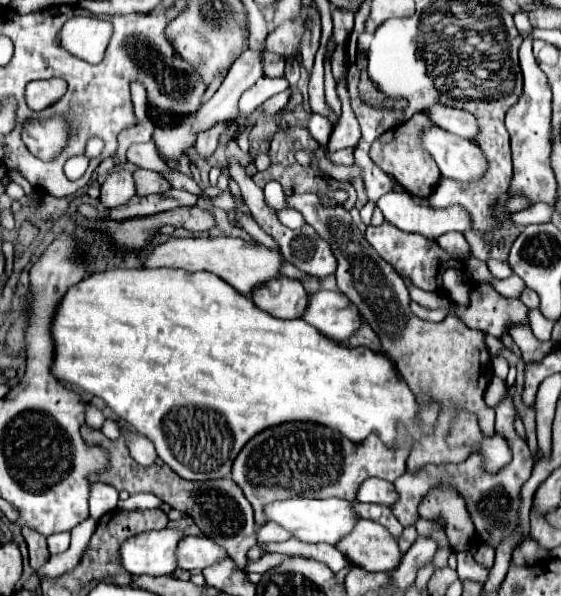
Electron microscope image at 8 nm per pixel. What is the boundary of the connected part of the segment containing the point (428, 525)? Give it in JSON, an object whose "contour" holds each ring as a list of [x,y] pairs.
{"contour":[[[420,518],[414,526],[416,526],[418,534],[424,534],[424,536],[428,536],[428,534],[430,534],[430,536],[434,536],[434,538],[438,540],[438,544],[440,544],[440,546],[448,546],[446,534],[444,534],[444,532],[440,532],[440,530],[438,530],[438,526],[436,526],[436,524],[432,524],[430,520],[422,520],[422,518]]]}

